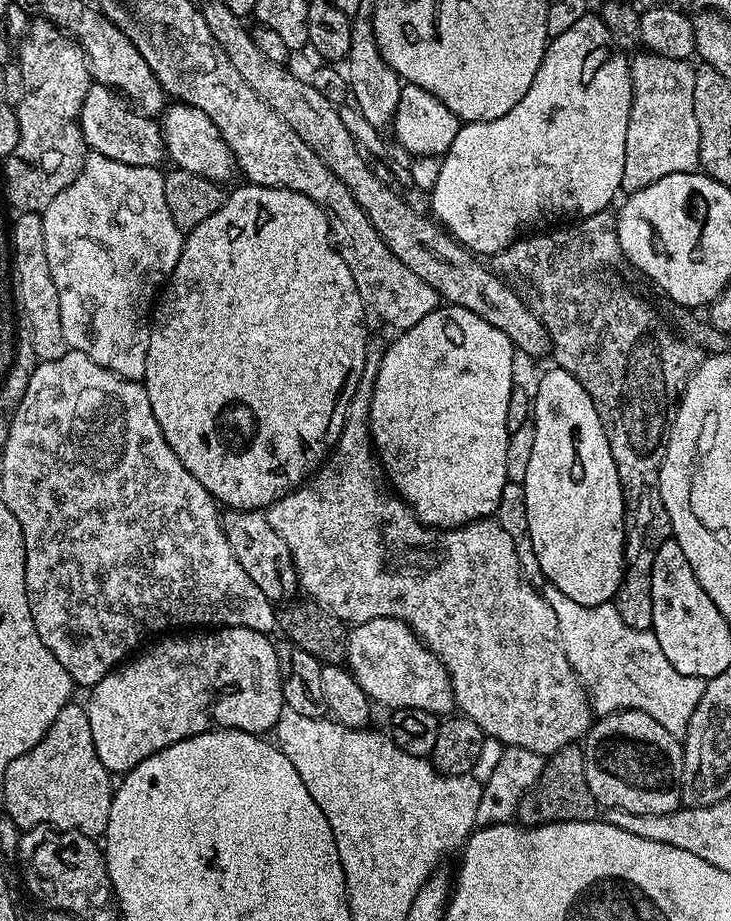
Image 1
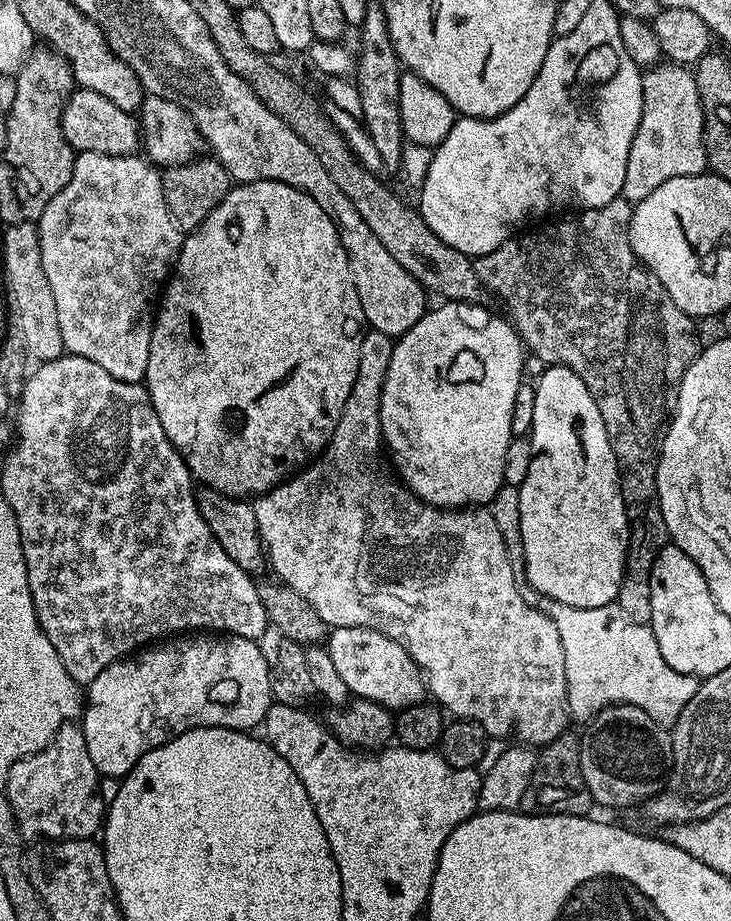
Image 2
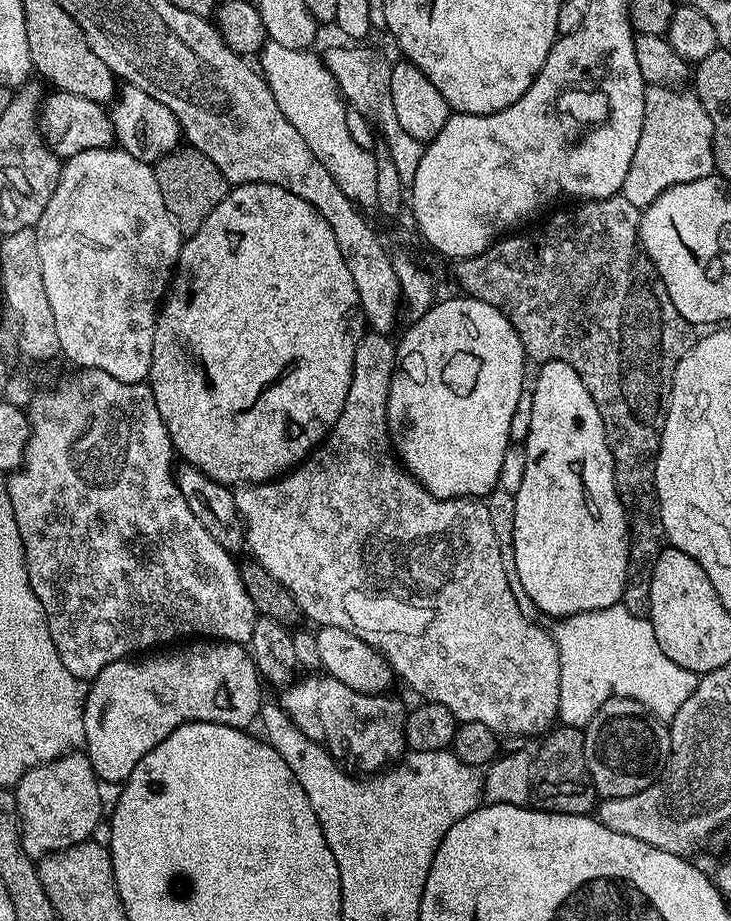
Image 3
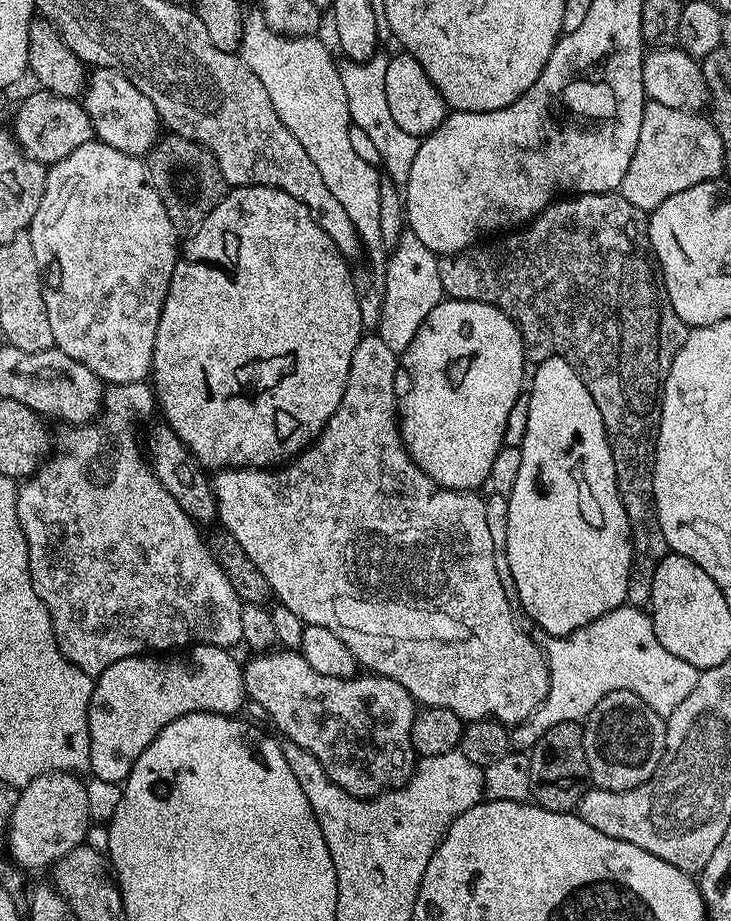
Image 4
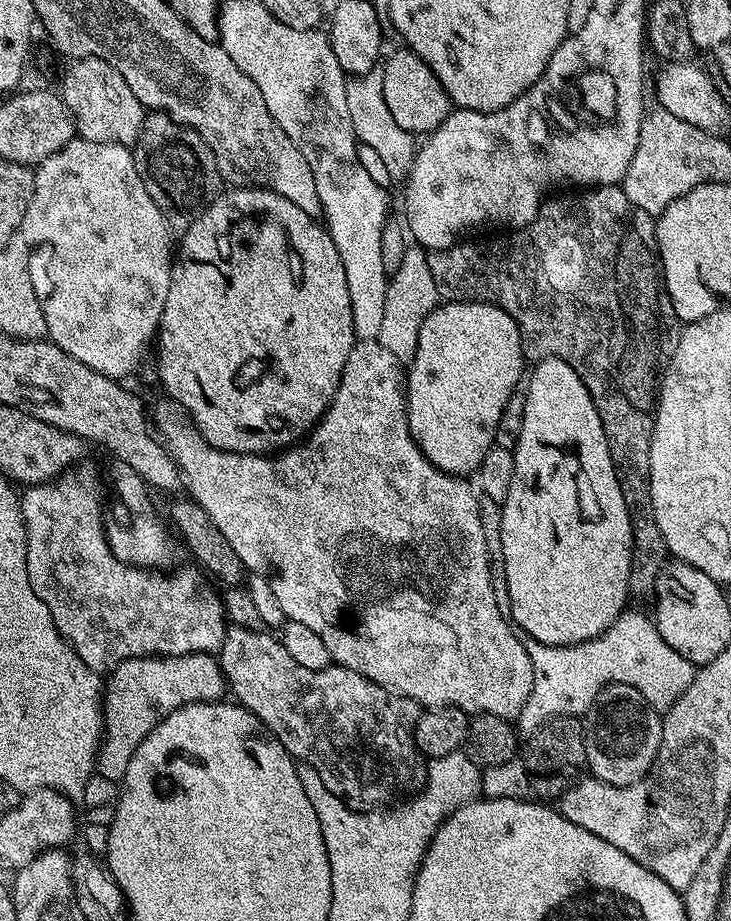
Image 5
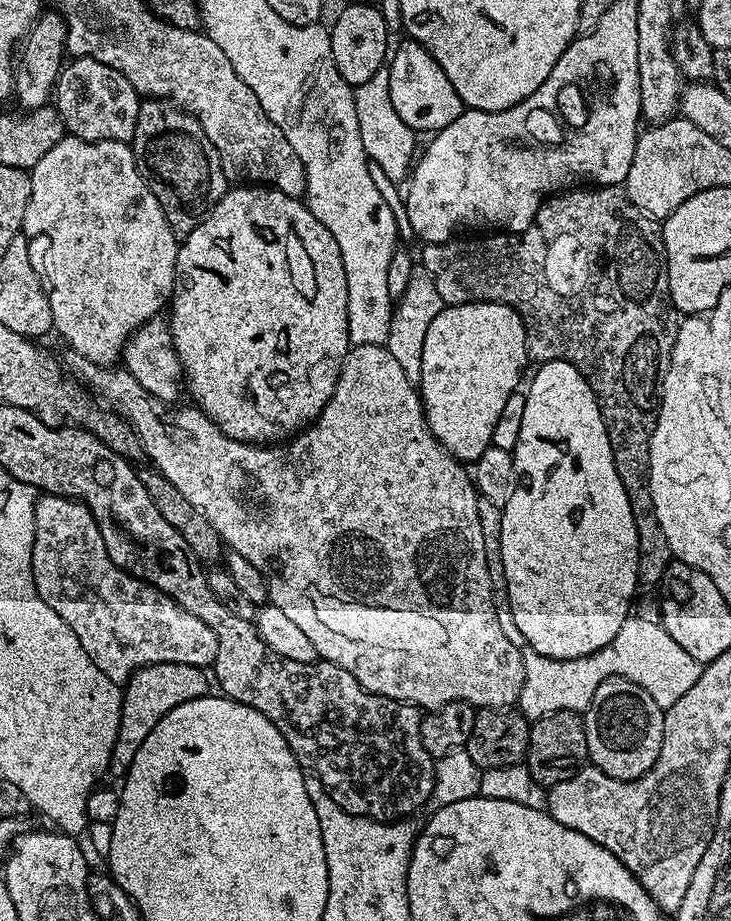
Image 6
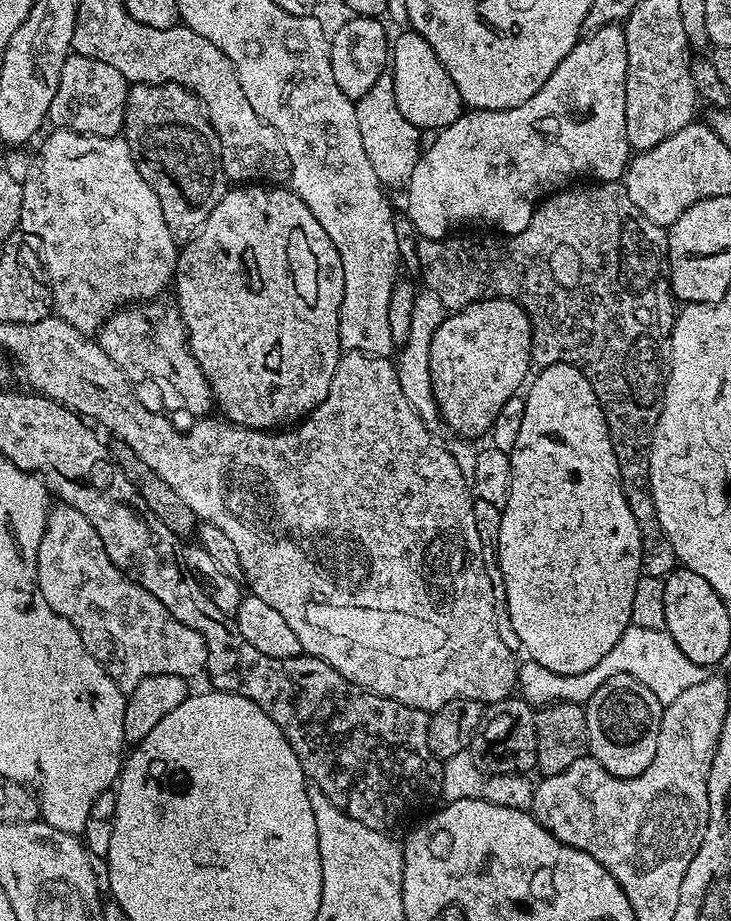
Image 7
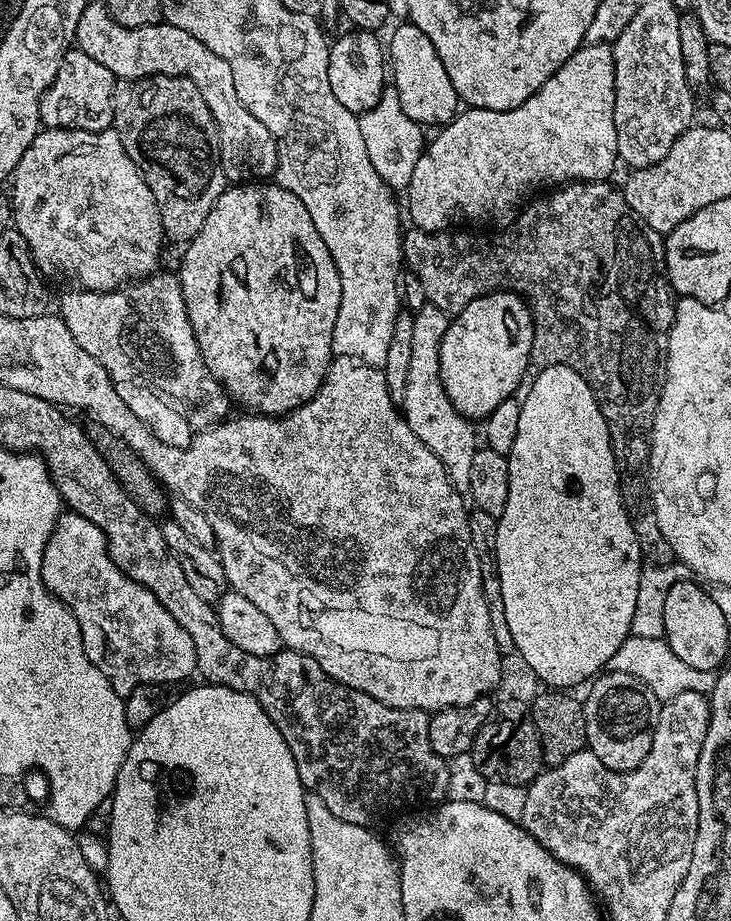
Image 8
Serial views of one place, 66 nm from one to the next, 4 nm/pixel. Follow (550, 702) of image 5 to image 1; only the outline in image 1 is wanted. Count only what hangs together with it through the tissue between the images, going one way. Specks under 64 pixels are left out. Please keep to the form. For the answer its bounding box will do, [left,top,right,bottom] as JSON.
[544,583,705,737]

